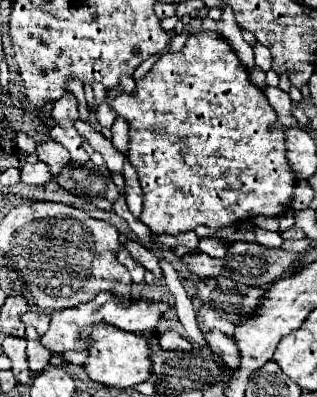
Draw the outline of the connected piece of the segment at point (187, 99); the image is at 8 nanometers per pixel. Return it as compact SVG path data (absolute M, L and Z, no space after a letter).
M199 17L191 19L189 29L191 29L191 33L185 41L185 47L179 53L171 53L171 51L163 53L161 59L153 65L153 69L137 81L135 95L119 93L111 103L111 107L117 111L117 115L129 123L129 163L135 167L141 189L143 189L143 211L139 215L139 221L145 223L151 229L151 233L179 235L179 233L193 231L197 225L207 225L209 229L217 231L221 227L227 227L227 225L239 223L239 221L249 221L257 215L279 217L281 213L285 213L289 209L289 201L291 201L293 189L295 189L295 175L289 171L289 163L285 157L285 151L287 151L285 149L285 129L273 127L273 123L277 121L277 115L275 115L273 107L267 103L263 91L257 89L249 81L249 73L243 67L243 63L237 59L233 47L217 31L205 31L201 27Z

